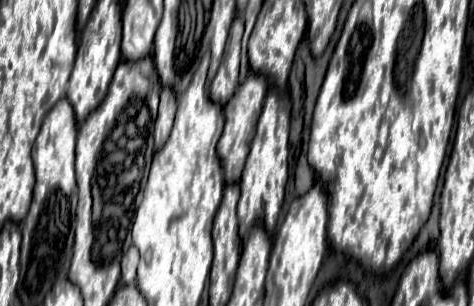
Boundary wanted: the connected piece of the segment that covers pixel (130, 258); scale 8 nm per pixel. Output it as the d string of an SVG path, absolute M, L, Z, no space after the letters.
M130 246L128 252L121 259L121 282L134 284L136 282L136 271L139 263L139 252Z

